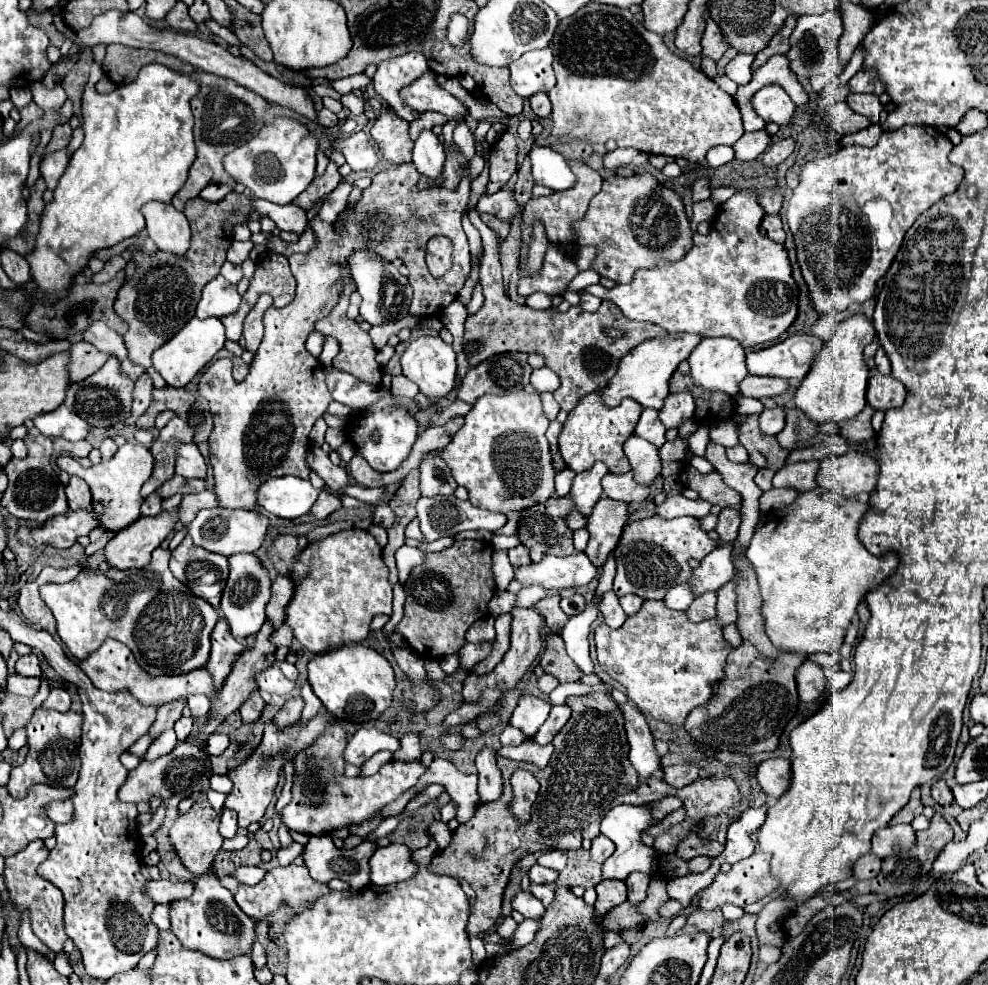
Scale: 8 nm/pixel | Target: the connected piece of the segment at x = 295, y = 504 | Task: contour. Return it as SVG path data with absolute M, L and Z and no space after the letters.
M270 477L268 481L264 481L264 483L262 483L260 487L258 487L258 507L262 507L264 511L268 511L268 513L272 513L272 515L278 515L278 517L284 517L284 519L293 520L296 519L296 517L302 517L302 515L306 515L306 513L310 511L310 507L314 505L314 501L318 499L318 495L320 495L320 491L325 489L329 490L327 486L325 486L323 489L315 489L314 487L312 487L312 483L310 483L310 481L306 481L306 479L298 479L298 477Z

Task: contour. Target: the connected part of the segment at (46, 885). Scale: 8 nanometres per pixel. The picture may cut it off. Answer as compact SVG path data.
M30 841L20 853L12 855L6 859L6 869L4 869L4 881L6 881L6 889L8 889L8 899L10 903L14 903L18 915L18 921L22 921L22 911L30 911L30 925L34 935L54 953L60 953L64 947L64 941L68 939L68 935L64 933L64 925L62 925L62 909L64 909L64 899L62 899L62 891L52 885L50 881L42 879L36 873L36 867L48 857L48 849L44 847L42 841Z

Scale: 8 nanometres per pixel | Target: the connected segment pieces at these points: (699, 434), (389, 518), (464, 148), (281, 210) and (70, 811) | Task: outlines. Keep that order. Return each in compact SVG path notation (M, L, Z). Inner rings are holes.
M698 427L698 431L696 433L692 433L690 435L690 451L694 453L694 455L700 455L700 457L704 457L706 455L706 445L708 445L708 427Z
M382 505L374 511L374 523L382 525L382 527L390 527L390 523L394 521L394 513L390 511L388 505Z
M458 123L454 129L454 143L460 147L460 151L466 155L466 159L472 159L476 153L476 141L474 135L470 133L466 123Z
M252 197L252 203L254 203L256 211L260 211L262 215L276 221L278 229L282 229L282 231L302 235L308 227L306 211L302 211L300 207L296 207L292 203L290 205L276 205L276 203L270 203L270 201L264 201L264 199L254 199L254 197Z
M58 801L58 803L50 803L50 807L46 807L46 815L54 821L54 823L68 823L74 819L74 805L72 801Z

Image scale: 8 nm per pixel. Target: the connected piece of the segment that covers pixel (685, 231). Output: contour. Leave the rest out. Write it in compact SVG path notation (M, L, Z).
M648 171L636 173L632 177L608 175L602 183L600 193L592 197L584 219L574 223L574 239L578 245L594 245L598 249L598 255L594 257L590 269L596 271L600 277L608 277L616 283L630 283L638 267L652 267L658 259L678 261L692 247L692 231L682 199L672 189L660 185L658 179Z

